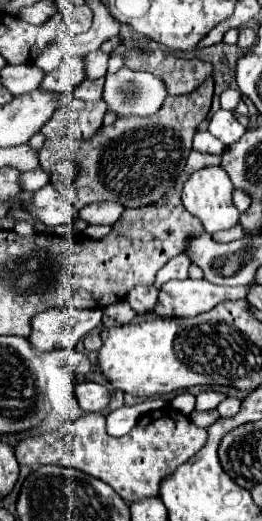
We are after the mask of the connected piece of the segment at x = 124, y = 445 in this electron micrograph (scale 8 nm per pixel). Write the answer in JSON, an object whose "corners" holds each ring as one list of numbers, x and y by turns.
{"corners":[[172,406,144,414,130,434,112,438,106,434,104,416,88,414,64,424,60,430,26,438,16,446,16,460,24,466,58,464,82,470,110,484,126,504,154,498,160,494,160,484,180,464,192,458,206,444,206,430,198,428,188,416]]}

